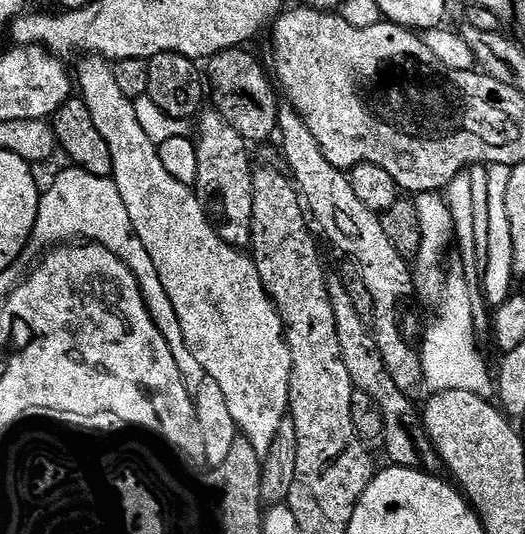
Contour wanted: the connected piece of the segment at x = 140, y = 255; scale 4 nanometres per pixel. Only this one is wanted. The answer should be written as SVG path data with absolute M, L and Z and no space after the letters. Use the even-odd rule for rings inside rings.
M67 166L64 172L56 174L55 181L48 188L46 185L45 191L39 198L37 222L31 232L31 244L34 247L43 248L42 250L50 250L67 241L90 242L105 246L105 250L117 254L117 258L121 258L125 262L125 266L129 266L129 270L133 270L141 294L147 303L147 312L153 318L157 330L161 330L165 342L169 342L169 350L173 350L173 358L181 370L183 381L192 390L201 386L204 377L201 362L197 362L197 358L193 358L189 346L185 346L185 334L181 334L181 322L177 322L177 310L173 310L173 302L169 302L169 294L165 294L165 286L161 286L161 278L157 275L157 266L153 266L153 258L149 258L149 250L145 250L145 246L141 246L141 238L137 238L137 234L133 230L133 222L129 222L129 210L125 210L125 201L121 198L121 190L117 190L111 176L89 174L83 168Z

